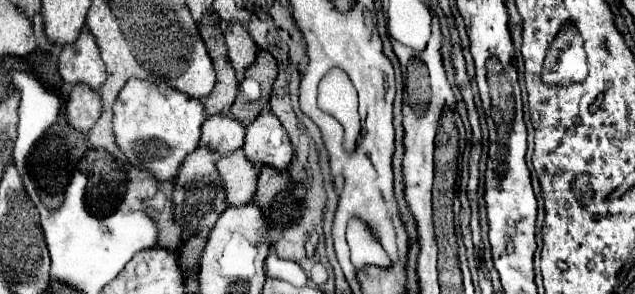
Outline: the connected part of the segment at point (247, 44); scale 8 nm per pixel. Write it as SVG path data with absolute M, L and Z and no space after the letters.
M239 23L221 25L221 31L223 31L225 43L227 43L227 57L233 65L233 69L241 75L255 61L257 47L255 47L253 39L249 37L249 33Z

